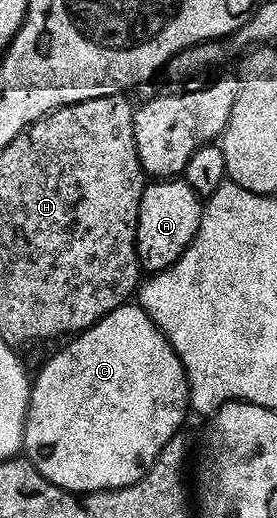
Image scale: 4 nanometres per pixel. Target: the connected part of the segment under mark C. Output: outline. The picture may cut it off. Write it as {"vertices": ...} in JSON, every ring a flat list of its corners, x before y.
{"vertices":[[128,304,117,308,109,316,101,319,98,324,92,326,90,330,84,330,82,334,74,340,68,341,67,344,68,346,60,354,53,355,44,364,43,371,39,375,34,375,31,387,31,403,27,409,27,427,23,437,25,457,37,468,37,472,41,472,41,476,45,476,45,480,49,480,55,486,60,486,62,490,68,490,69,493,76,496,96,494,102,490,124,490,130,486,135,486,150,472,153,464,157,464,165,444,169,444,169,440,176,438,182,431,179,429,182,428,187,414,189,415,191,389,185,368,181,364,177,352,169,344,167,337,159,331,155,321,138,304]]}

